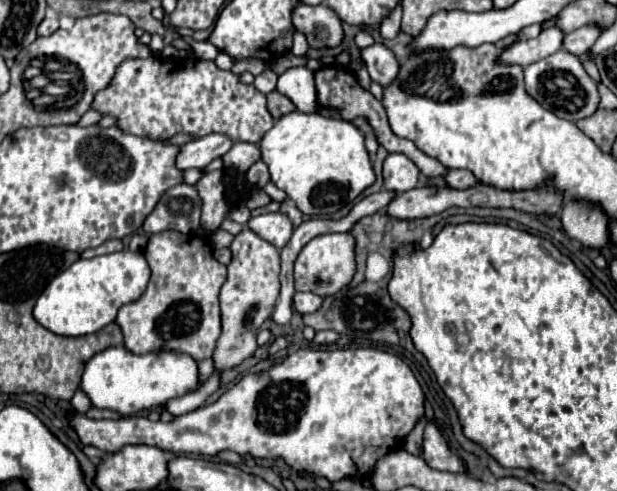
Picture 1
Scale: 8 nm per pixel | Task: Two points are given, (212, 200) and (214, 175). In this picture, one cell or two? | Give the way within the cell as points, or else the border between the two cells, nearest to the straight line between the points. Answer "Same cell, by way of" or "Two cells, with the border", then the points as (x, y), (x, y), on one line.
Same cell, by way of (208, 187)

